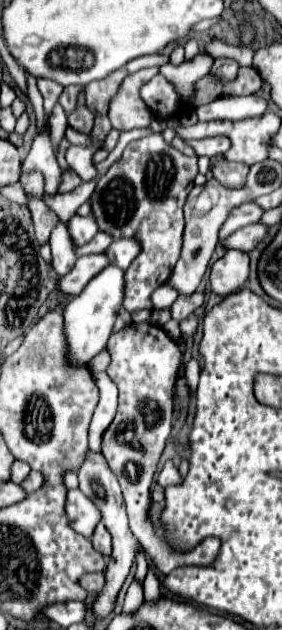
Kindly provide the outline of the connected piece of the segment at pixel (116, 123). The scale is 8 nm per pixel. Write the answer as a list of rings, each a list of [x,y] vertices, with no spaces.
[[[159,67],[141,69],[123,81],[117,95],[109,103],[109,121],[113,129],[129,131],[135,127],[149,127],[153,113],[149,111],[149,107],[145,107],[145,103],[141,103],[141,97],[137,95],[137,91],[157,73],[159,73]]]

